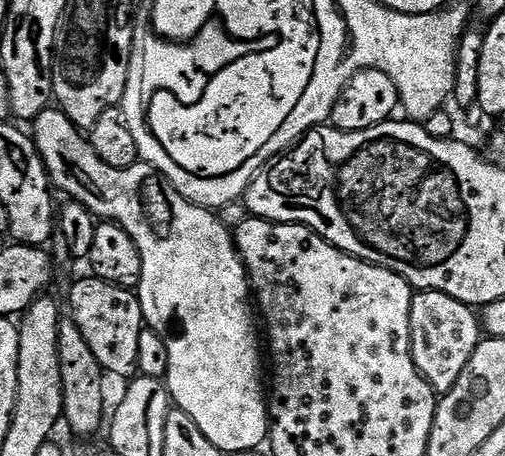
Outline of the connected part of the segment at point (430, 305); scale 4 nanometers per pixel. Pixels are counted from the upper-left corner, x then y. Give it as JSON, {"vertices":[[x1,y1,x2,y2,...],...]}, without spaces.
{"vertices":[[439,291,414,292,411,303,411,355,413,363,434,393,443,395,455,387,463,367,475,355,475,347,483,340,483,326,478,314,459,299]]}

